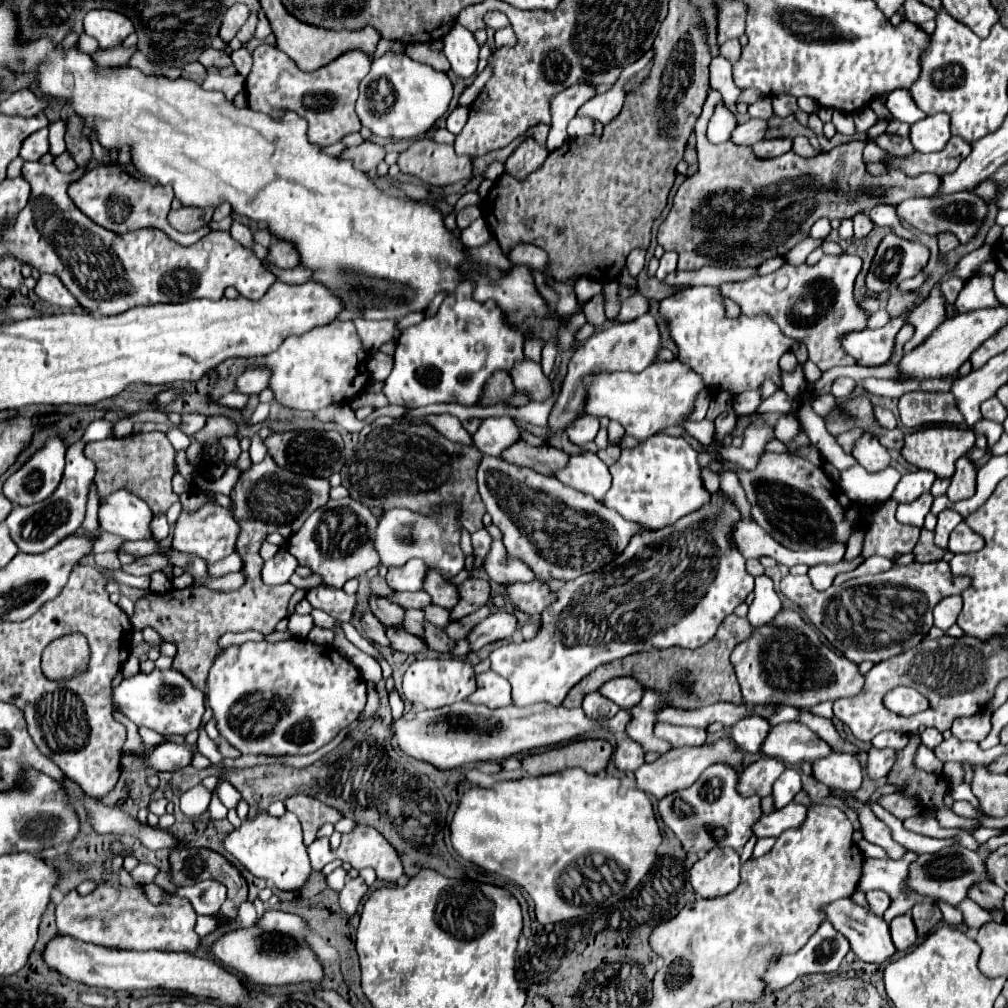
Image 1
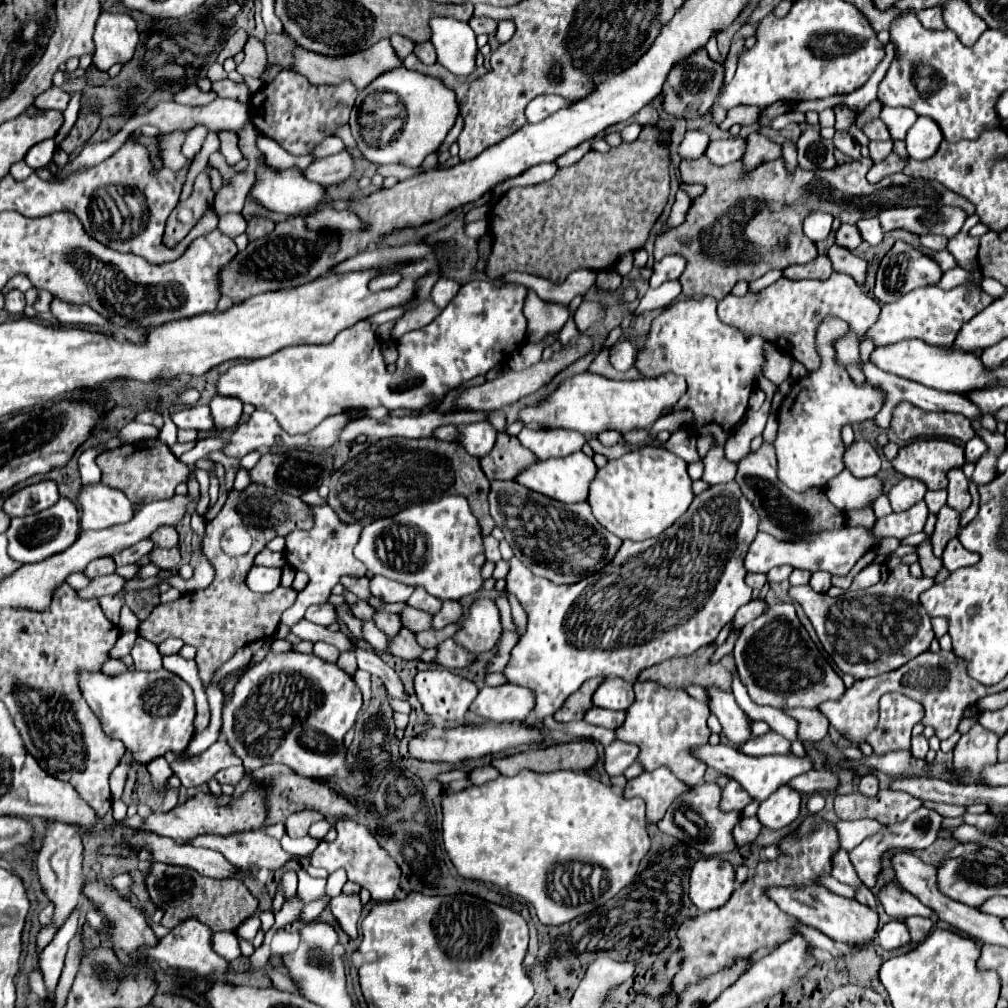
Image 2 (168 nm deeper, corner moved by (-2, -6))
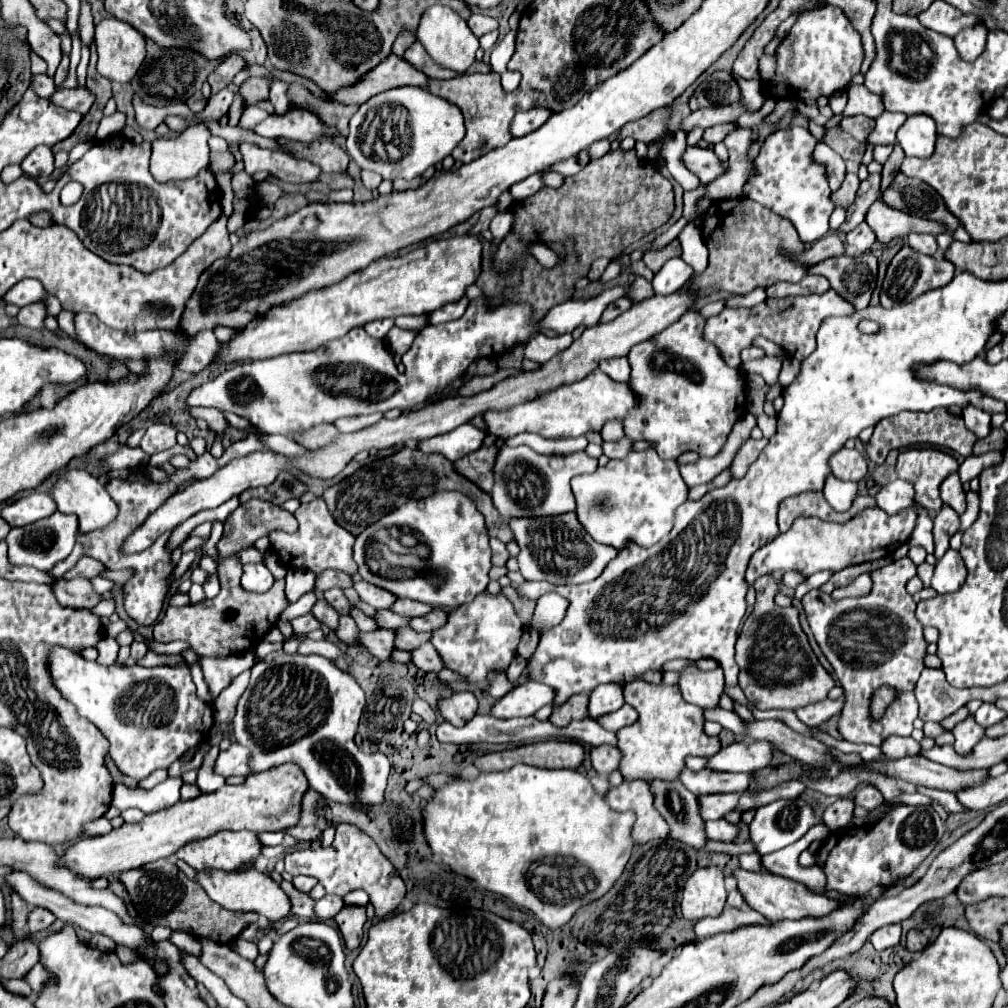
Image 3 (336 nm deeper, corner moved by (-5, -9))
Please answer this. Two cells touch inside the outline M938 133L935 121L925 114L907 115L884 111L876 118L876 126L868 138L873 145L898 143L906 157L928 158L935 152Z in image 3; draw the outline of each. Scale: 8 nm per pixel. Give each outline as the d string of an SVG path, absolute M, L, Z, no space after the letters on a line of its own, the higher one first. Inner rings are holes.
M884 111L876 118L876 126L868 138L868 143L873 145L895 145L896 132L906 121L908 115L903 112Z
M925 114L908 115L896 139L906 157L928 158L935 152L938 139L935 121Z

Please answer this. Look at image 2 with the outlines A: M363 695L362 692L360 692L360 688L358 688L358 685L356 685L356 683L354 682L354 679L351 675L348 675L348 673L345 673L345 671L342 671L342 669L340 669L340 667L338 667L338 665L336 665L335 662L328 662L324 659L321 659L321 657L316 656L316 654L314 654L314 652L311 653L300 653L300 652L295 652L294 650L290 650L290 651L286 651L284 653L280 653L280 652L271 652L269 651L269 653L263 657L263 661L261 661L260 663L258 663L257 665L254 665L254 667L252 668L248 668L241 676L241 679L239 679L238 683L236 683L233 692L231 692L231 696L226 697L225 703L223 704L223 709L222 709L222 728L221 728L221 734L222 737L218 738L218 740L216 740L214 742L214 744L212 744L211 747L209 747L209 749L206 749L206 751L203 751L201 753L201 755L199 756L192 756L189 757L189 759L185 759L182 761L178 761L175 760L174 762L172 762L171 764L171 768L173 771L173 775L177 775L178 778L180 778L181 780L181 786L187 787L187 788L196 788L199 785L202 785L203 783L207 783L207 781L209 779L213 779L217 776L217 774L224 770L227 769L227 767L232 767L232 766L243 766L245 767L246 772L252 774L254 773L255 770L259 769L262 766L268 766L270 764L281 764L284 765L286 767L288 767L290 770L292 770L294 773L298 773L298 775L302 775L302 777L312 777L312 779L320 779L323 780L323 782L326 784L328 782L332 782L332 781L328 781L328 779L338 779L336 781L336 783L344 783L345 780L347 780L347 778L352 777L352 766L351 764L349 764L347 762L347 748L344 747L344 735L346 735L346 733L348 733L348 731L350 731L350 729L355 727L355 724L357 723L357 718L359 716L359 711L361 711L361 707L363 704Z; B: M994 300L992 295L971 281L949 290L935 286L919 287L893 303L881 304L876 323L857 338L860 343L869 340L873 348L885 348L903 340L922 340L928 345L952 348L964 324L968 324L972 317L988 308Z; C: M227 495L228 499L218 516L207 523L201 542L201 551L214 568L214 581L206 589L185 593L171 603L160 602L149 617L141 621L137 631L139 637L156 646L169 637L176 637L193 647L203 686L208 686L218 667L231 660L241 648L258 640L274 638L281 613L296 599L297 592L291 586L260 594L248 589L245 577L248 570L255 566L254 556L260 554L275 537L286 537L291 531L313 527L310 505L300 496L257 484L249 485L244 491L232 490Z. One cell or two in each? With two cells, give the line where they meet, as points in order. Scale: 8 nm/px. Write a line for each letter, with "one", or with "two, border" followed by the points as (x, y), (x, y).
A: two, border (222, 736), (233, 751), (243, 765)
B: one
C: one

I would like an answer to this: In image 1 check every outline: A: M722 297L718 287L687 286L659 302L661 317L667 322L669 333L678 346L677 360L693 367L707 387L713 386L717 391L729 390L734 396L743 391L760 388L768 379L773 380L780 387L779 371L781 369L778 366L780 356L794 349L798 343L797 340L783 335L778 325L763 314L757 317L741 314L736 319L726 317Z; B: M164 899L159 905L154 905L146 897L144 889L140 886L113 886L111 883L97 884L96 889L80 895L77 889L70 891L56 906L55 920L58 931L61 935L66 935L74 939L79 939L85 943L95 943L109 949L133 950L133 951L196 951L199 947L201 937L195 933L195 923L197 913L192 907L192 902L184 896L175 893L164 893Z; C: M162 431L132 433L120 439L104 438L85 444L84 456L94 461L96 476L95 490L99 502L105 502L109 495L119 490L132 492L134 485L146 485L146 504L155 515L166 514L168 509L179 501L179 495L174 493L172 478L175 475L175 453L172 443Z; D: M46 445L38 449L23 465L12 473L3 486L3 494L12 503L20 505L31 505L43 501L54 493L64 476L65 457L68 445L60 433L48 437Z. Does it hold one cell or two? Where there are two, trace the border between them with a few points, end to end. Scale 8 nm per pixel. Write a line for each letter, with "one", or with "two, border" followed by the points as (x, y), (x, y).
A: one
B: one
C: one
D: one

